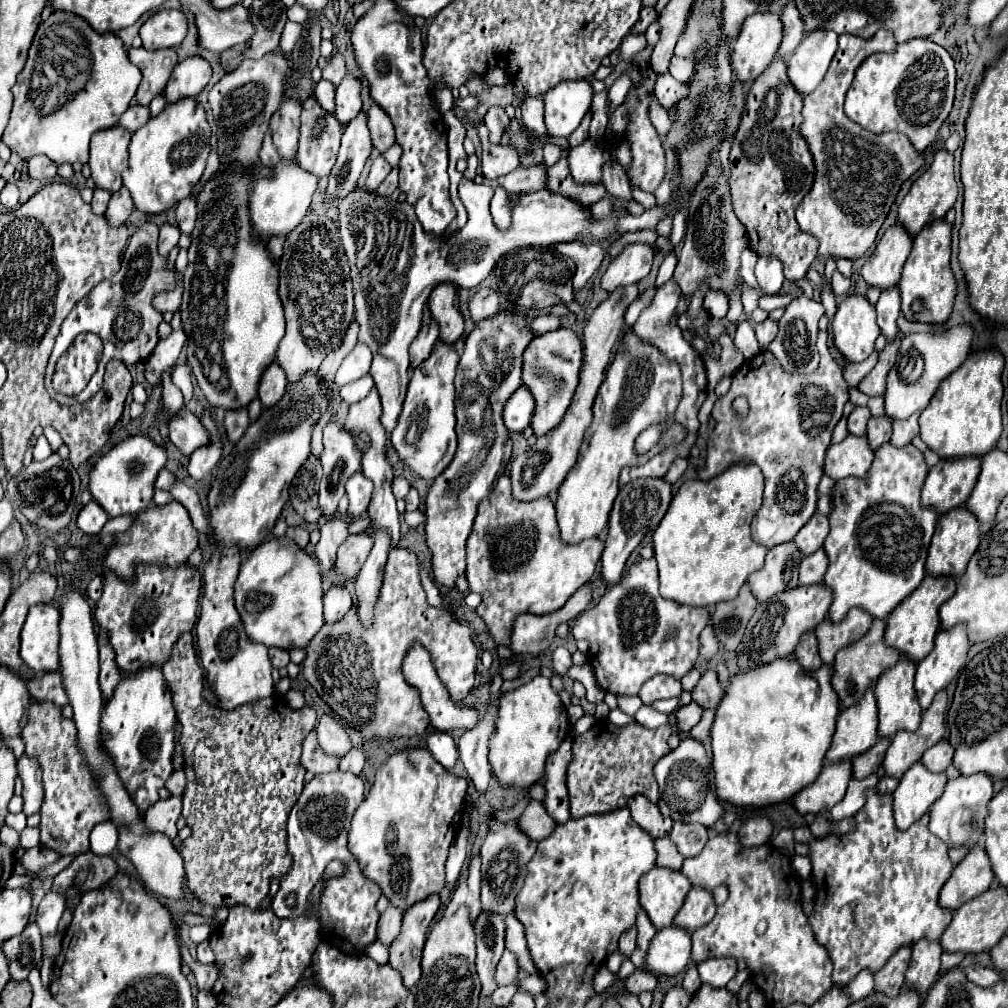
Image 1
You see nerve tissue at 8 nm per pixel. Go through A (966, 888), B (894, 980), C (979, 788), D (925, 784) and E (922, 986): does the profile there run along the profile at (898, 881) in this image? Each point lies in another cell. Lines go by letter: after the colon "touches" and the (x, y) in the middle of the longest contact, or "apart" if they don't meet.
A: touches (940, 890)
B: touches (891, 956)
C: touches (934, 833)
D: touches (894, 817)
E: touches (925, 938)

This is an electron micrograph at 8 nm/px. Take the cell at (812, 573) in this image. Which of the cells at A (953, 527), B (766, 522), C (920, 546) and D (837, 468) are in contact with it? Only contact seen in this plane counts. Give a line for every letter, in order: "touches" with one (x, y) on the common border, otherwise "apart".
A: apart
B: apart
C: touches (828, 564)
D: apart

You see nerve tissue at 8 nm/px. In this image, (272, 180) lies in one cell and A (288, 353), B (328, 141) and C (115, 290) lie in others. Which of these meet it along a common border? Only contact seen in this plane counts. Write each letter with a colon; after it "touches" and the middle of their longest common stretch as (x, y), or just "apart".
A: touches (298, 223)
B: touches (305, 170)
C: apart

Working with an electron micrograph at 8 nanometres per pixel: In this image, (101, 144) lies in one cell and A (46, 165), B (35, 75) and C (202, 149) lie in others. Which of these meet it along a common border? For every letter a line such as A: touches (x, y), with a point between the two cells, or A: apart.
A: apart
B: touches (93, 134)
C: touches (127, 159)

